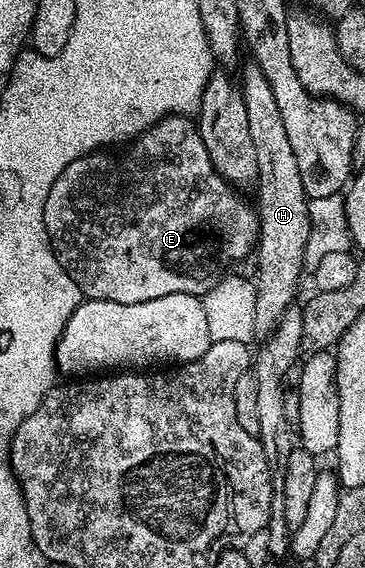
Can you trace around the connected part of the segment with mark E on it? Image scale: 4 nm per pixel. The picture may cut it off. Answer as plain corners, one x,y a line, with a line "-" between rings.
165,116
157,120
150,128
141,133
127,146
123,152
113,156
113,151
99,150
89,156
76,158
76,162
68,162
64,166
64,174
52,182
52,190
48,190
48,202
44,202
44,226
48,230
50,249
56,254
60,266
74,279
76,286
88,300
104,302
120,302
135,304
148,302
152,298
164,298
168,294
192,294
203,297
222,281
222,277
231,271
237,260
255,251
258,243
258,214
253,203
250,204
241,196
239,189
226,181
212,166
212,158
208,158
208,150
204,150
204,142
198,133
197,123
189,116

